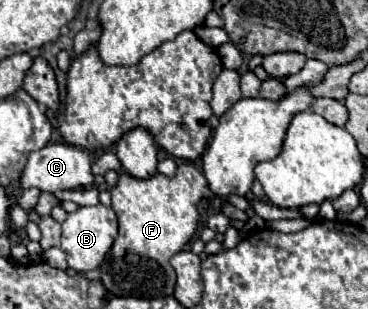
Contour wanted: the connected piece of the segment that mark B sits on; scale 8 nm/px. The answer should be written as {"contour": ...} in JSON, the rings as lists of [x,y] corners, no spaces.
{"contour":[[[84,206],[78,208],[76,212],[68,214],[68,218],[62,224],[62,250],[68,256],[68,264],[70,268],[74,268],[76,272],[86,272],[86,270],[94,270],[102,264],[106,252],[112,248],[112,242],[118,234],[118,220],[116,220],[116,212],[110,206]]]}

